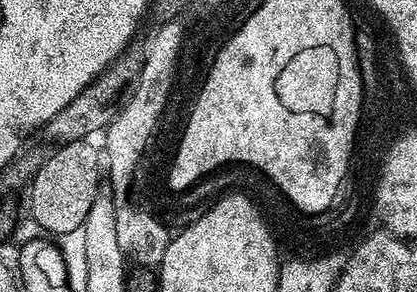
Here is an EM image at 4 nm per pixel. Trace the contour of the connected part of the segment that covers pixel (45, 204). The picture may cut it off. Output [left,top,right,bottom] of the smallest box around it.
[28,139,104,237]

